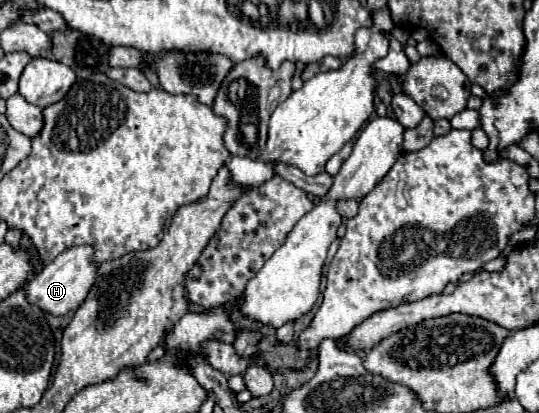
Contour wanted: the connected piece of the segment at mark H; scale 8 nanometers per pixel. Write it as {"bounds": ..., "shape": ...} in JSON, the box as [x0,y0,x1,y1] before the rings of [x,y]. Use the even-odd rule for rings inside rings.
{"bounds":[24,246,96,316],"shape":[[[74,246],[58,254],[50,264],[42,268],[40,274],[36,274],[24,288],[28,300],[36,306],[40,306],[44,312],[52,312],[56,316],[64,316],[68,312],[74,312],[84,302],[84,296],[88,296],[88,288],[92,288],[92,280],[96,280],[96,262],[92,260],[94,248]]]}

